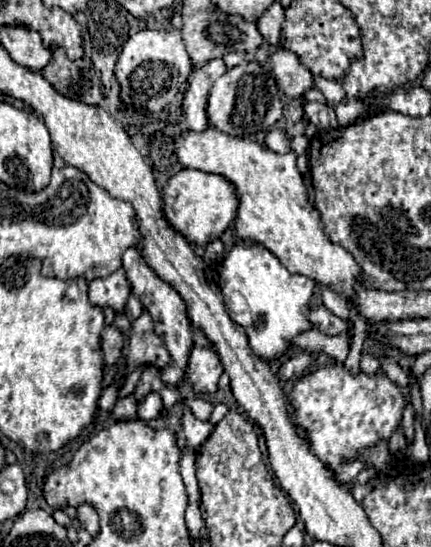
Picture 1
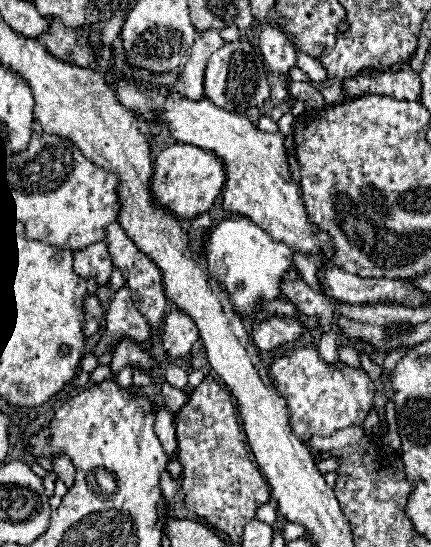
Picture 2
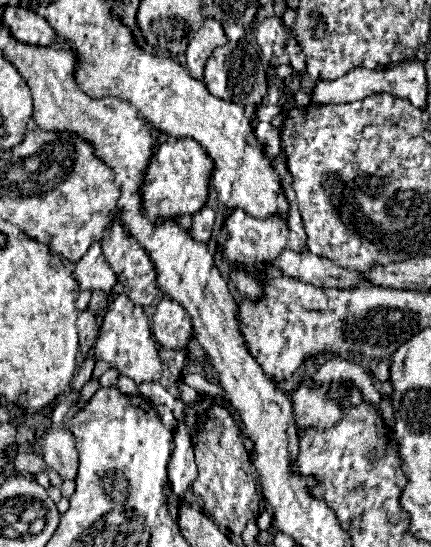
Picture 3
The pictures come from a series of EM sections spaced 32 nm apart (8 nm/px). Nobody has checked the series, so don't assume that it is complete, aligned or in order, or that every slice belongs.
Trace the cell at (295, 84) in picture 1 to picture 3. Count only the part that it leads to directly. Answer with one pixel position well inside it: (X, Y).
(274, 33)

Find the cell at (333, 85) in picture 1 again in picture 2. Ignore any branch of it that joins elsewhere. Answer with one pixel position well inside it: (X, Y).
(318, 73)

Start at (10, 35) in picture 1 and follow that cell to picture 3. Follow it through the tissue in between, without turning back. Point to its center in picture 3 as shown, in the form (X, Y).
(29, 28)

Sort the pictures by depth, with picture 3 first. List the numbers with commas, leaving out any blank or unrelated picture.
3, 2, 1

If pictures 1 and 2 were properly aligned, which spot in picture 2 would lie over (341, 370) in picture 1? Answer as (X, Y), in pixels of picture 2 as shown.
(317, 349)

